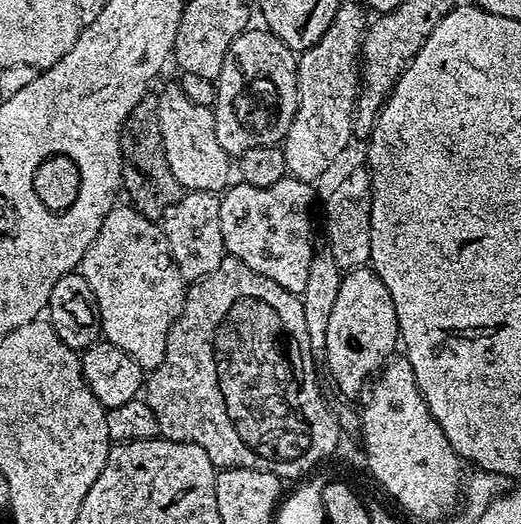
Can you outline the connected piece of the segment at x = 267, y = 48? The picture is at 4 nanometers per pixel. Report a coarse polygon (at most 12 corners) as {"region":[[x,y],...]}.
{"region":[[267,28],[234,39],[215,80],[230,155],[280,145],[298,57]]}

